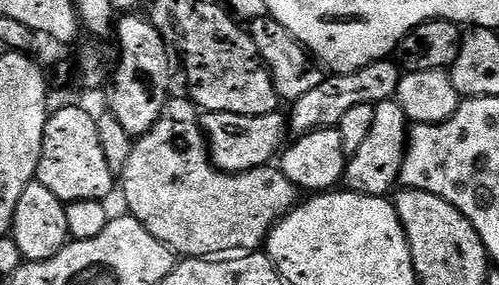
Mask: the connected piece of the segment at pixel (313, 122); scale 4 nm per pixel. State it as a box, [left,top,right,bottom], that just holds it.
[286,60,402,136]

